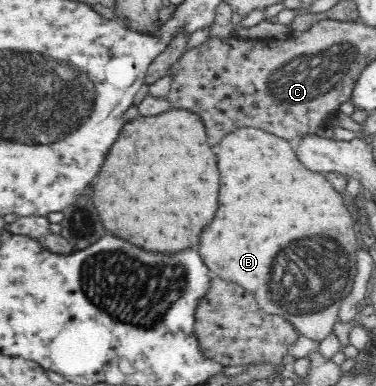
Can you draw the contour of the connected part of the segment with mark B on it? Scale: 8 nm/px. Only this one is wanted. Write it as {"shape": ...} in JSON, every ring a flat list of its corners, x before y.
{"shape":[[255,127,238,128,228,133,218,147,214,147,216,157,218,157,218,169,220,169,220,179,226,179,220,187,220,207,212,219,210,225,204,227,198,235,198,251,204,259,204,263,218,273,215,277,233,282,247,289,254,296,255,302,264,313,276,315,284,318,300,336,307,337,312,341,321,342,326,337,330,337,333,326,338,320,338,313,342,307,342,300,347,297,353,288,357,273,356,261,356,235,354,235,354,221,350,216,350,211,346,209,346,202,341,193,336,192,330,182,324,178,323,173,311,170,300,160,296,153,296,147,290,140,283,139,268,130]]}

